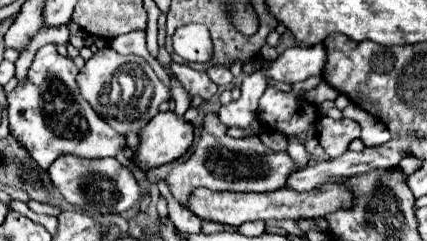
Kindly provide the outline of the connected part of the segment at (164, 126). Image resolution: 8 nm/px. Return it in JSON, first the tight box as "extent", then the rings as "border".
{"extent":[134,112,192,170],"border":[[[158,112],[148,126],[138,132],[134,164],[140,170],[150,170],[174,162],[190,148],[192,138],[192,124],[182,116],[176,116],[174,112]]]}

